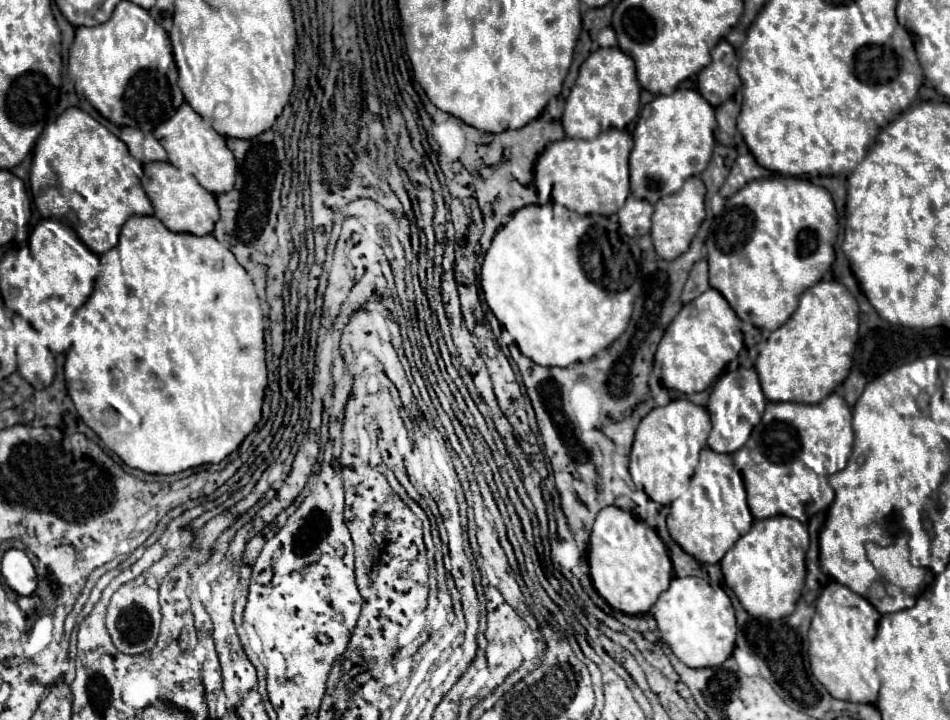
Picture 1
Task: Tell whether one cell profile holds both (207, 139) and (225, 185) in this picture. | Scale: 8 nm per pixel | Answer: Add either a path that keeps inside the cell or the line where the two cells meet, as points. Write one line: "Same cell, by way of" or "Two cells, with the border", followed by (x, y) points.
Same cell, by way of (226, 160)

